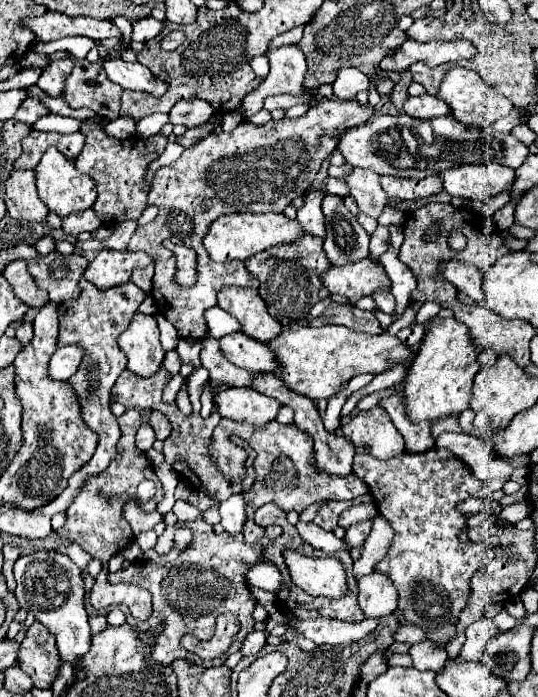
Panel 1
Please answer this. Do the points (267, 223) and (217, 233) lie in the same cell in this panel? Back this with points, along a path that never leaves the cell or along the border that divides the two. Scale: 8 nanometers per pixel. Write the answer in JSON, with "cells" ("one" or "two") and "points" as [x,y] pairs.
{"cells":"one","points":[[269,232]]}

